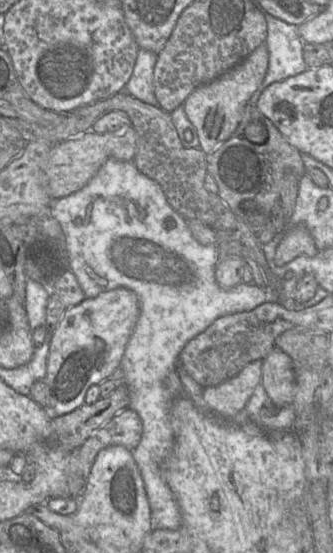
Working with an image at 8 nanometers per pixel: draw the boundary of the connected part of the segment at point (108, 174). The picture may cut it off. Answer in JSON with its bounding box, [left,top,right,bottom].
[51,159,273,530]

